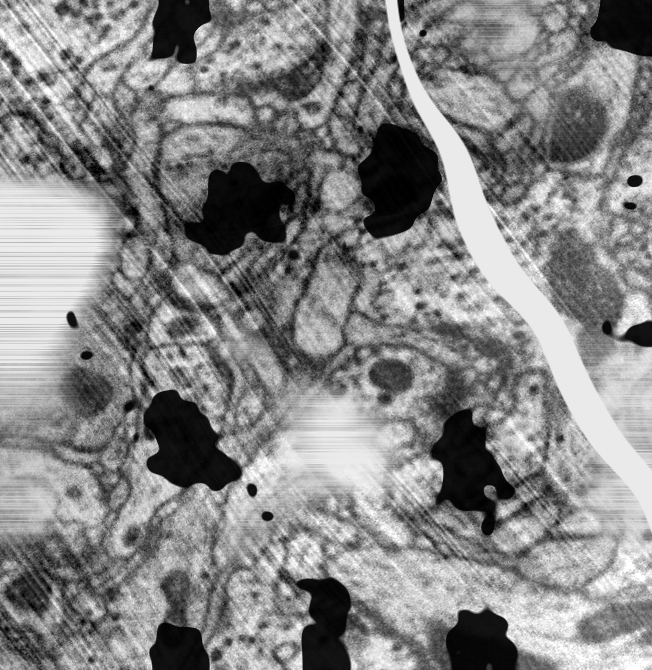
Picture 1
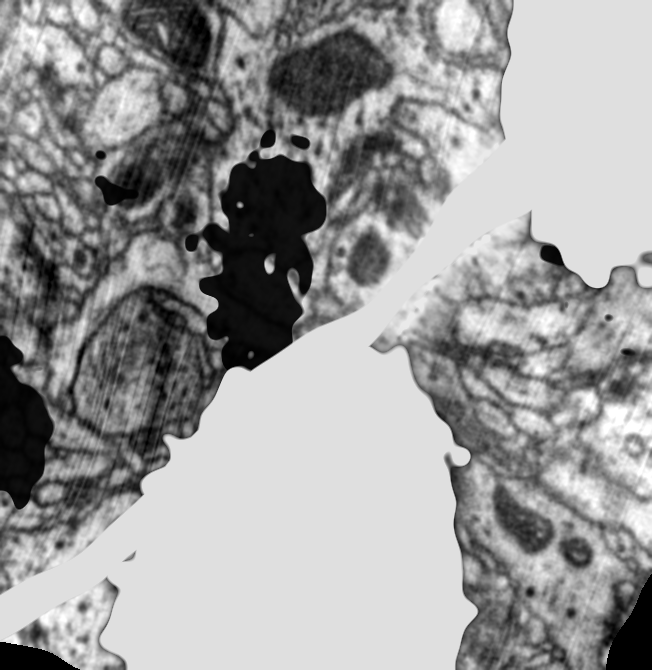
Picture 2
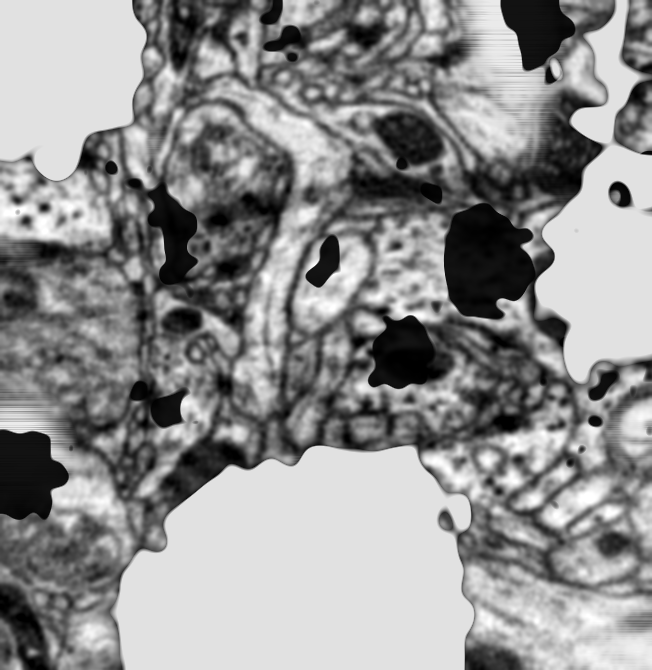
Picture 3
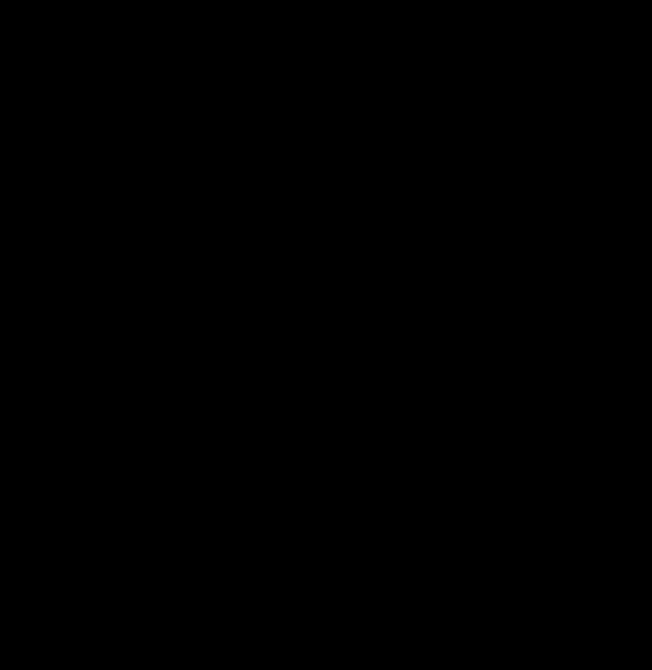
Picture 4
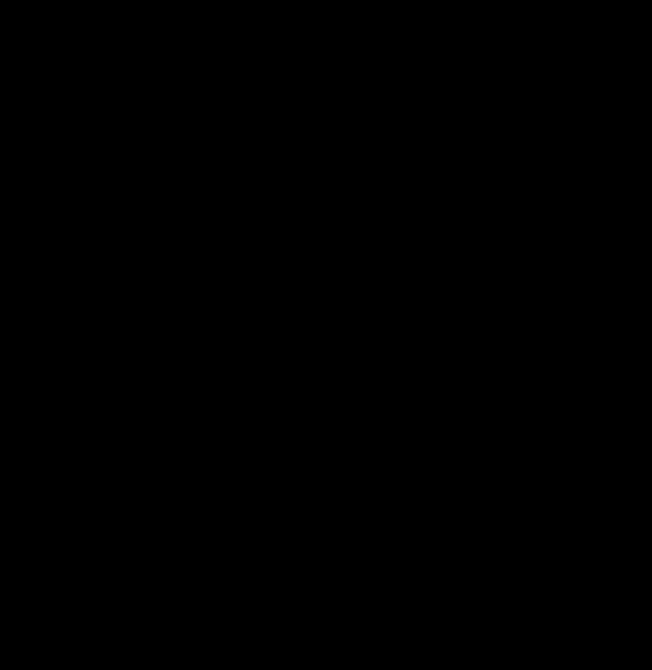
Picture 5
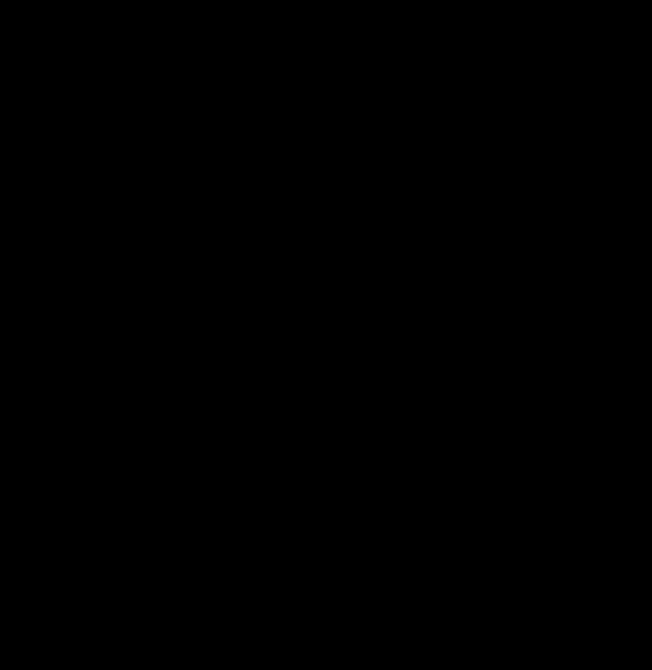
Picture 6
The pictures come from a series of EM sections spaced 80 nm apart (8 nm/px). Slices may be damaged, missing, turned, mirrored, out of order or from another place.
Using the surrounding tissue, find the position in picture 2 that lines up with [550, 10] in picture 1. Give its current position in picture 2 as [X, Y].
[49, 12]

